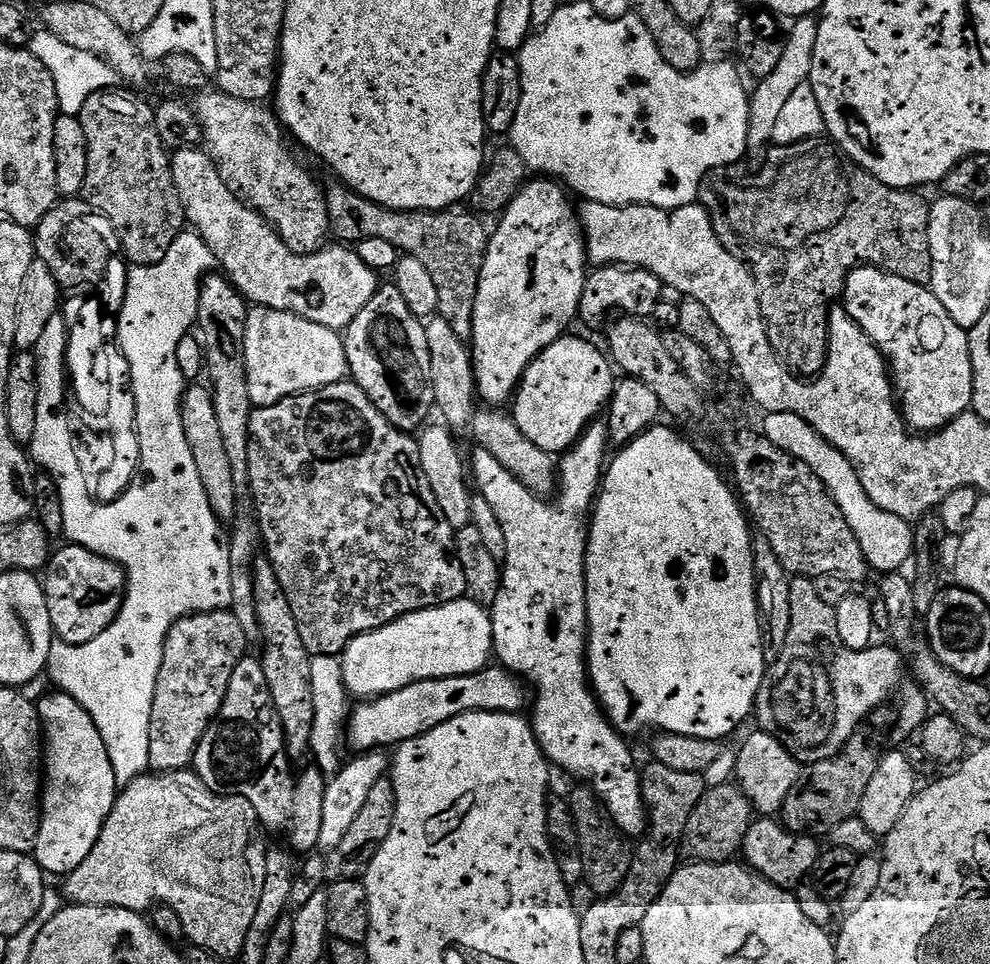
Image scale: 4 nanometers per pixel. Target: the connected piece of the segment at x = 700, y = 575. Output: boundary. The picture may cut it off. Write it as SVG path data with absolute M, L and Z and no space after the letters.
M657 426L649 432L643 432L634 442L619 449L615 453L616 457L611 457L602 477L602 491L590 516L588 551L584 553L584 585L588 607L588 679L609 722L625 737L633 738L647 728L656 728L661 733L689 735L690 738L720 742L723 741L723 736L731 737L735 728L753 715L756 695L766 671L760 605L756 603L756 567L752 561L754 532L733 485L729 481L727 484L720 477L719 470L690 441L683 440L675 432L675 427L672 428Z

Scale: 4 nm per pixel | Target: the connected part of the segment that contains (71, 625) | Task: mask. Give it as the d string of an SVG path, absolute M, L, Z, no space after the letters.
M69 543L67 547L57 547L53 551L42 583L55 639L59 643L61 640L64 646L79 646L94 642L94 638L116 620L116 615L126 604L128 577L113 560L102 558L77 544Z

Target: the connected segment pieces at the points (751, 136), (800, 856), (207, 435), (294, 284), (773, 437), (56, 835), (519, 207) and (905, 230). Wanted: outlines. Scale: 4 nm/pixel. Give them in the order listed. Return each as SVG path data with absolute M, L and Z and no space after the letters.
M812 16L797 17L793 24L788 38L784 40L784 50L781 61L778 62L777 69L766 79L759 81L749 97L751 114L748 119L747 146L748 152L760 153L767 145L773 141L774 127L778 123L778 117L782 114L783 107L787 105L790 97L798 90L799 86L807 83L810 70L813 66L814 45L817 42L817 26L819 21Z
M776 818L753 819L742 849L742 860L759 876L785 890L795 890L815 873L822 855L821 841L815 836L797 834L785 828Z
M204 382L189 383L184 389L180 409L182 430L186 430L186 442L190 442L190 454L194 454L198 474L202 477L202 486L206 486L206 498L210 498L210 508L221 522L235 521L234 470L230 466L230 457L226 455L226 445L222 443L222 433L218 427L218 413L214 410L211 387Z
M199 147L181 148L171 153L172 177L178 190L178 198L184 207L185 221L206 242L212 251L212 259L220 264L232 284L243 294L245 300L261 308L292 312L296 316L306 318L310 322L318 322L318 326L326 326L337 330L346 330L358 314L362 314L362 306L374 298L378 287L378 274L358 258L351 247L321 247L318 252L301 254L292 252L282 242L275 228L253 208L248 207L236 193L230 191L222 174L218 174L218 166L213 162L207 151Z
M770 412L763 418L765 419L763 436L774 442L778 450L786 450L786 454L798 458L798 462L806 462L806 466L810 466L810 470L818 474L824 489L828 491L830 498L834 498L846 522L850 522L850 530L854 530L854 538L858 538L858 546L862 546L862 554L869 569L873 573L899 573L904 568L903 564L907 560L909 563L914 556L913 525L907 520L898 518L898 514L890 514L882 510L882 506L876 506L870 500L870 494L862 490L862 482L858 478L856 469L846 458L846 454L842 454L842 450L826 442L826 438L822 438L822 434L818 434L818 430L814 430L814 426L806 422L806 418L798 418L798 414L785 412Z
M59 690L49 691L38 702L40 726L42 729L42 815L35 858L49 877L67 877L69 872L78 870L86 858L94 850L94 842L102 834L102 826L106 826L106 818L110 818L110 810L118 795L118 785L114 766L110 766L110 754L104 736L98 734L98 726L94 726L94 718L82 710L74 698Z
M529 179L491 233L470 341L476 391L485 405L507 405L532 361L577 319L590 261L577 209L567 195L564 185L555 179Z
M817 143L815 146L812 146L817 146L817 148L812 148L809 150L809 152L804 152L801 154L801 156L796 156L793 158L793 160L786 161L785 164L777 170L776 176L770 177L769 180L765 182L765 184L747 184L747 182L744 181L742 177L736 176L737 169L732 166L726 168L715 168L715 170L708 173L708 175L705 176L703 182L700 183L700 195L698 197L699 203L703 204L705 210L707 210L710 214L714 230L718 234L718 238L722 242L724 248L726 250L730 250L730 254L734 254L734 258L738 258L741 262L743 262L744 265L746 265L747 268L752 269L752 277L756 279L756 284L758 287L760 287L760 305L762 306L762 318L764 319L764 325L768 331L770 346L776 351L776 357L778 357L779 360L784 363L784 367L787 368L789 372L800 378L815 378L819 376L820 373L823 372L826 365L828 365L828 313L833 307L834 302L839 301L841 297L843 297L844 283L846 282L846 278L848 275L850 275L853 268L858 268L861 266L881 268L883 272L889 272L898 278L906 278L915 284L923 284L928 286L932 283L932 259L930 258L930 238L928 237L928 209L930 207L929 201L924 201L923 198L920 197L920 194L917 194L915 191L906 188L891 188L890 186L886 186L886 182L878 182L878 178L874 174L870 174L867 172L867 170L865 170L865 168L859 168L850 157L845 156L844 153L836 147L835 143L827 143L828 144Z

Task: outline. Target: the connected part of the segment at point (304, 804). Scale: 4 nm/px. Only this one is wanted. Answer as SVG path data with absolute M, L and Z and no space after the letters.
M259 659L240 660L222 710L196 748L194 771L211 792L249 800L269 833L289 832L291 847L297 853L308 852L319 845L322 834L326 777L318 767L310 766L296 780L292 768L294 761L288 757L282 722L274 698L270 698L270 686L266 686L264 665Z

